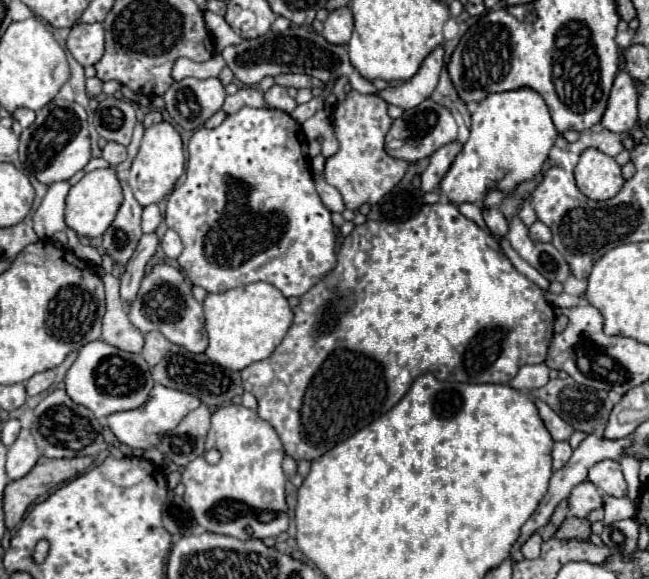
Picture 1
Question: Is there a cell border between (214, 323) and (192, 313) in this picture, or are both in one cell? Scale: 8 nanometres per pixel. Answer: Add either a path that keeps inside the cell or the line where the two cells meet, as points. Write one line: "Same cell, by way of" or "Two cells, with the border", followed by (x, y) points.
Two cells, with the border (202, 303), (205, 315), (205, 330), (207, 331), (208, 336), (208, 346), (205, 350), (205, 353)

